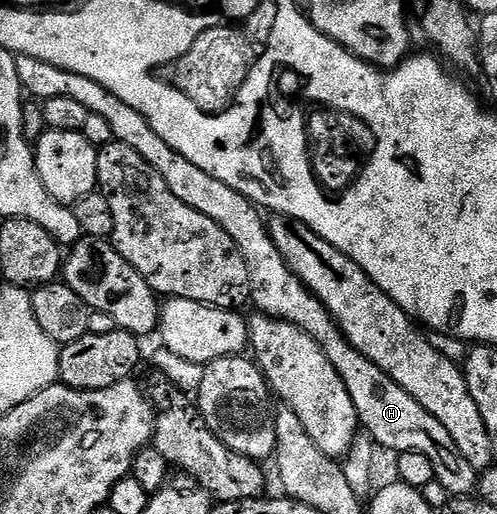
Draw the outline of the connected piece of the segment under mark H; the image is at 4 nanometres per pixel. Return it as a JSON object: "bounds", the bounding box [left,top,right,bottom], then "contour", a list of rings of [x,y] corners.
{"bounds":[16,56,478,498],"contour":[[[16,56],[16,69],[21,89],[33,101],[43,102],[59,96],[74,98],[81,106],[86,106],[89,113],[106,118],[113,137],[119,143],[130,146],[130,150],[138,150],[138,154],[142,154],[142,158],[146,158],[146,162],[150,162],[150,166],[162,174],[166,186],[170,186],[171,192],[181,202],[186,202],[186,206],[194,206],[194,210],[198,210],[198,214],[206,214],[206,218],[214,218],[214,222],[218,222],[218,226],[222,226],[222,230],[234,238],[234,246],[242,250],[242,258],[246,258],[246,270],[250,270],[251,303],[256,304],[255,311],[298,326],[310,334],[318,346],[322,346],[326,358],[330,358],[330,366],[338,370],[342,382],[346,382],[346,390],[350,390],[350,398],[354,398],[354,410],[363,431],[368,431],[367,435],[377,445],[380,443],[382,447],[389,448],[392,454],[426,454],[426,458],[430,458],[430,466],[434,466],[436,484],[444,487],[449,497],[468,498],[475,493],[478,474],[474,466],[470,466],[470,462],[458,454],[458,446],[454,446],[454,438],[450,438],[446,431],[445,421],[439,420],[435,411],[418,406],[418,402],[414,402],[414,398],[410,398],[410,394],[406,394],[406,390],[402,390],[394,378],[378,370],[374,362],[367,360],[358,350],[354,350],[354,346],[348,344],[344,331],[337,326],[336,319],[329,314],[326,306],[288,269],[288,263],[282,258],[278,246],[274,246],[274,238],[270,238],[265,217],[260,217],[261,209],[250,198],[238,194],[238,190],[226,186],[226,182],[218,182],[218,178],[213,178],[211,174],[206,174],[206,170],[194,166],[194,162],[182,158],[178,150],[166,146],[166,142],[154,134],[146,118],[138,114],[138,110],[126,106],[122,98],[110,94],[110,90],[98,82],[29,56]]]}

